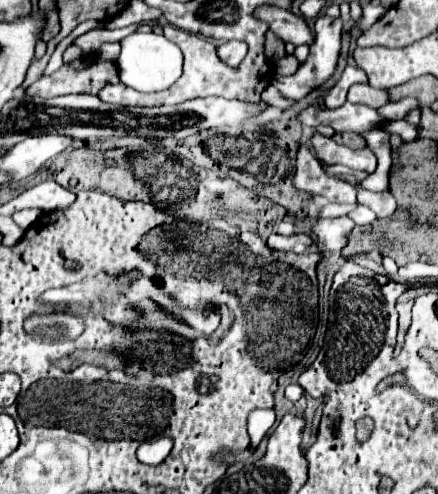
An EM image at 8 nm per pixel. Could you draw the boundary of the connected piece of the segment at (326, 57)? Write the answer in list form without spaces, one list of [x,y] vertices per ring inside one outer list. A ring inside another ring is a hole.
[[[320,16],[314,24],[314,42],[310,46],[310,54],[306,58],[306,62],[298,68],[296,74],[292,76],[274,76],[272,84],[280,90],[280,94],[288,100],[300,100],[304,98],[312,88],[324,84],[336,70],[336,62],[338,62],[338,52],[340,52],[340,32],[342,32],[342,20],[340,18],[326,18]]]

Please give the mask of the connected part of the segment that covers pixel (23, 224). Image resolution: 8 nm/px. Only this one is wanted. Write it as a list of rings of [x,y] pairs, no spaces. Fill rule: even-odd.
[[[38,208],[24,209],[13,214],[13,220],[23,231],[28,230],[43,211]]]

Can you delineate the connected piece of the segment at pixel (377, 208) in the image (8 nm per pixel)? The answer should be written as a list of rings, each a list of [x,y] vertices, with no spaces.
[[[360,184],[354,186],[356,192],[358,192],[358,202],[372,208],[376,212],[378,218],[386,218],[386,216],[392,216],[394,210],[396,210],[396,200],[394,196],[390,194],[390,190],[384,190],[384,192],[370,192],[370,190],[364,190]]]

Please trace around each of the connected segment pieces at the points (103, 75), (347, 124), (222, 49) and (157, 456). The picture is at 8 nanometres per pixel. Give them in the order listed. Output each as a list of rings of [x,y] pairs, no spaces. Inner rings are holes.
[[[94,58],[84,68],[74,68],[70,64],[64,64],[58,72],[52,76],[44,76],[38,82],[34,82],[26,94],[28,96],[42,96],[42,98],[54,98],[62,94],[98,94],[106,84],[118,84],[118,70],[114,68],[114,62]]]
[[[346,102],[336,110],[320,110],[316,106],[308,106],[296,118],[304,126],[326,124],[332,126],[336,132],[364,132],[382,124],[374,108],[366,104],[352,104],[352,102]]]
[[[230,40],[230,42],[224,42],[218,46],[218,56],[230,66],[238,66],[238,62],[244,60],[246,52],[248,52],[248,44],[238,42],[238,40]]]
[[[160,438],[160,440],[146,440],[138,448],[138,460],[146,464],[158,464],[162,462],[168,452],[172,450],[172,440],[170,438]]]

